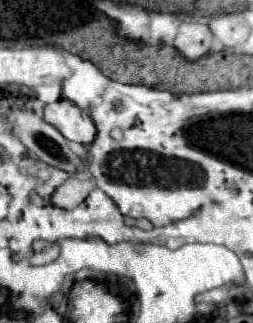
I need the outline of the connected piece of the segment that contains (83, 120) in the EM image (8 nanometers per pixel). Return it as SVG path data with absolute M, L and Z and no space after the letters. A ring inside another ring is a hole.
M67 98L45 106L45 122L55 126L67 140L79 144L91 144L97 134L91 118Z

